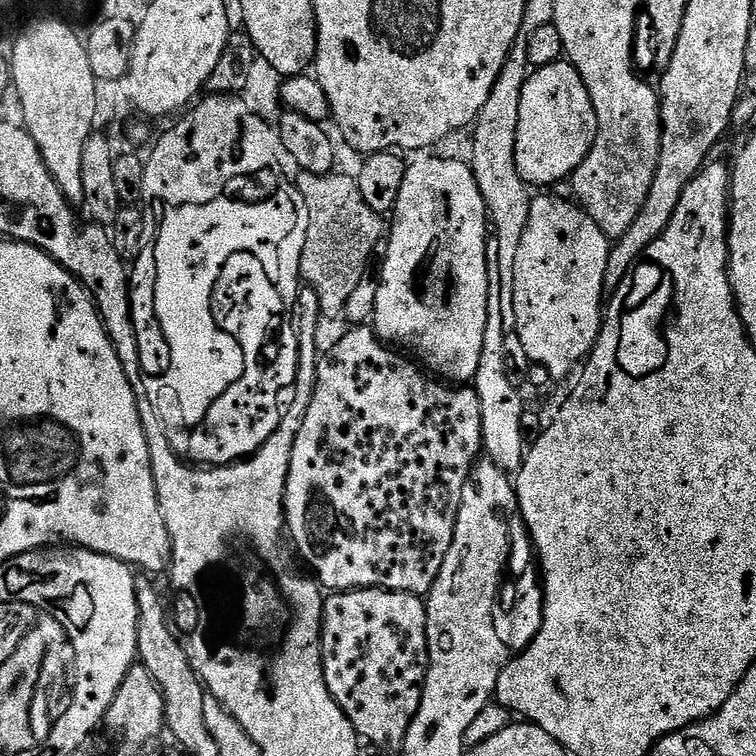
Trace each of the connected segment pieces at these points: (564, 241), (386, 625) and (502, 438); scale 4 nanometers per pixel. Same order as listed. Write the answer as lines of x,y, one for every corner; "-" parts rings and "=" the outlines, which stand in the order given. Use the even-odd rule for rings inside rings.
539,195
533,199
528,225
522,234
522,246
518,246
518,258
514,258
510,266
514,282
510,316
516,319
514,330
529,361
544,366
556,382
572,371
575,373
578,366
592,355
606,315
603,282
606,278
610,238
594,222
594,218
590,218
583,208
569,200
563,200
560,196
=
357,588
355,592
337,592
329,595
326,600
326,659
324,671
328,677
328,689
338,706
350,718
357,737
361,741
369,740
380,748
392,748
403,745
408,736
410,726
420,709
424,698
424,682
428,678
428,606
421,597
411,592
390,592
386,588
=
486,322
486,338
482,350
482,362
474,381
474,387
482,406
482,448
503,472
515,474
524,464
526,455
526,437
522,432
522,416
526,411
524,400
515,388
504,361
504,334
506,326
498,326
496,322

